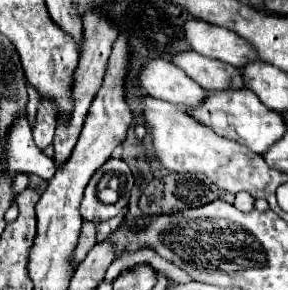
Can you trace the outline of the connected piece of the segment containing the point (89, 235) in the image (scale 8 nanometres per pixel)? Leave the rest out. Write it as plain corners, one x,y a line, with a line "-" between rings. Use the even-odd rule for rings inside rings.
83,223
79,245
77,245
77,251
75,251
75,265
81,263
81,259
85,259
85,255
89,253
89,249
93,245
95,245
95,225
93,223

